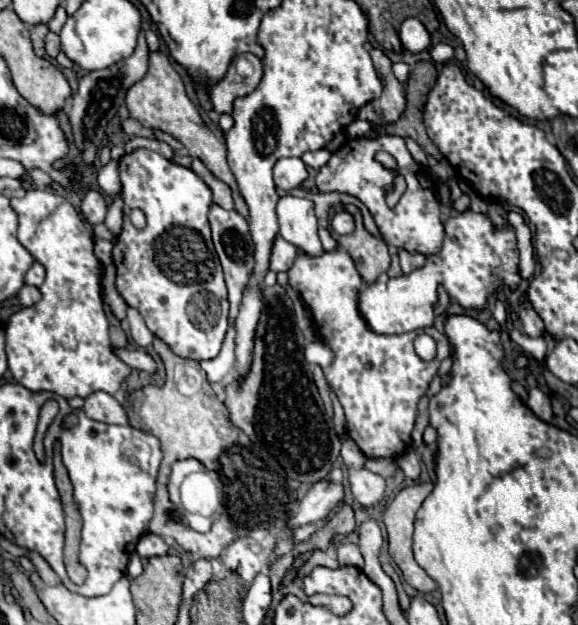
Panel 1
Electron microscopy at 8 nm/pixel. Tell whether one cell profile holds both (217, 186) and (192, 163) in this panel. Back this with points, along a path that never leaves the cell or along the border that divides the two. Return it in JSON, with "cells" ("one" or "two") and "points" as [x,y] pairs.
{"cells":"one","points":[[205,174]]}

